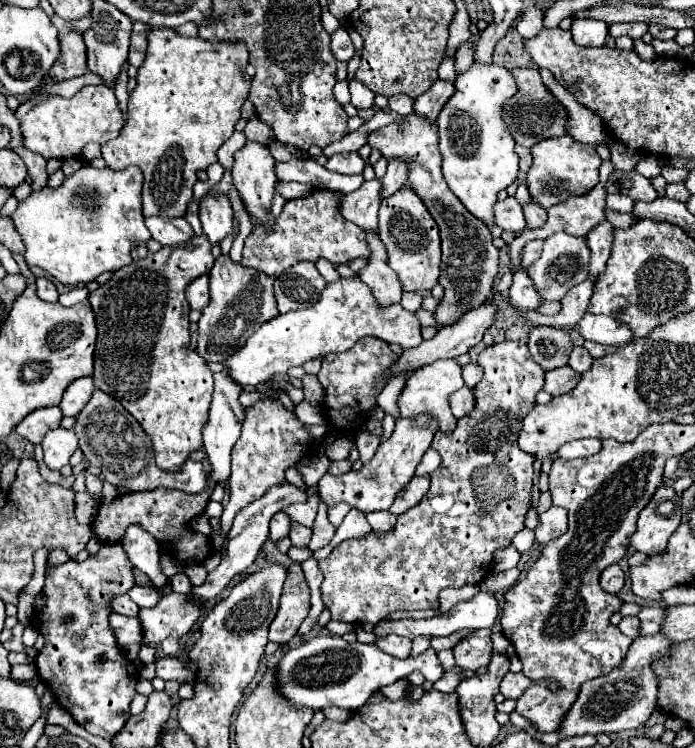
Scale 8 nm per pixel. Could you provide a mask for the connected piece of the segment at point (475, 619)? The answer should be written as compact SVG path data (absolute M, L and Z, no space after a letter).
M478 592L472 600L466 600L466 602L460 602L456 604L456 608L452 608L450 612L442 614L442 616L436 616L436 618L430 618L430 620L412 620L412 618L404 618L404 620L394 620L394 622L380 622L374 632L376 636L386 636L386 634L398 634L398 636L404 636L404 638L418 638L418 636L428 636L428 638L438 638L438 636L450 636L462 628L468 628L468 630L480 630L480 628L490 628L494 622L496 622L496 616L498 616L498 602L494 598L492 592Z

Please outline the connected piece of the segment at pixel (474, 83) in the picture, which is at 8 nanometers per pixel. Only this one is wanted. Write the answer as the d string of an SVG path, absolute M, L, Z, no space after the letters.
M472 64L456 78L456 94L448 100L436 120L440 130L444 178L464 208L486 226L494 224L498 192L508 188L520 170L518 154L514 152L514 138L502 120L502 106L512 94L516 94L516 84L504 66Z

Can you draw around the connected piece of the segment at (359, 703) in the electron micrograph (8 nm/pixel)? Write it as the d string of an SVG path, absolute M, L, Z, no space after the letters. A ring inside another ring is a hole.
M322 634L282 656L282 660L276 664L276 688L278 694L294 710L324 710L330 706L338 706L354 712L362 708L374 692L400 678L406 678L412 670L420 670L430 682L436 682L444 676L444 668L436 658L436 652L430 648L418 658L398 660L390 654L384 654L374 644L348 644L340 636Z

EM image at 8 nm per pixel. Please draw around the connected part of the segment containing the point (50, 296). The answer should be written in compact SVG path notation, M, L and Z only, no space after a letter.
M36 278L36 294L44 302L58 302L56 286L48 278Z

